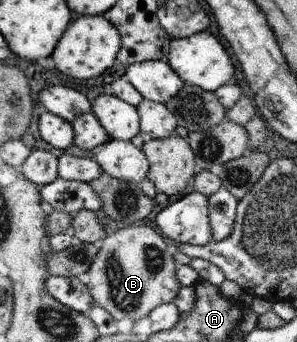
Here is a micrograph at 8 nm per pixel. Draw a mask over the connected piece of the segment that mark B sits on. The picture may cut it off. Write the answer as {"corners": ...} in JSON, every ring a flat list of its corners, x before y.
{"corners":[[140,223,106,236,84,279,95,305,107,310,116,321,127,318,137,322,157,306,175,300,182,287,176,276,177,265,160,232]]}

